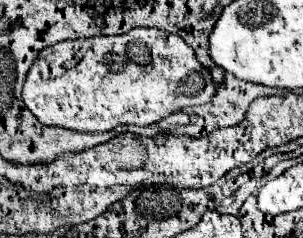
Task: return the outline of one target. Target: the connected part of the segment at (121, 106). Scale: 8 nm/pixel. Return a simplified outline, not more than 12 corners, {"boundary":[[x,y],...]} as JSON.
{"boundary":[[139,27],[45,48],[23,102],[107,132],[207,104],[181,36]]}

